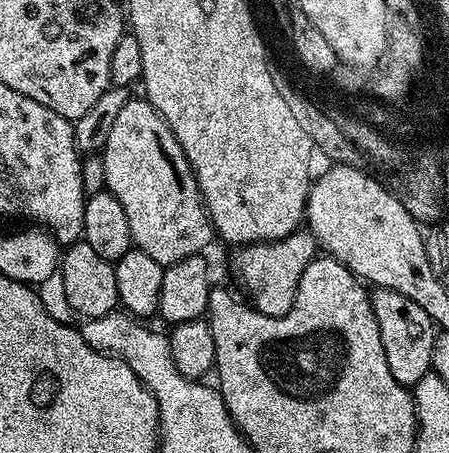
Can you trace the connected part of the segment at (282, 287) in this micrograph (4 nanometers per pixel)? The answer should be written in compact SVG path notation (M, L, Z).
M297 231L280 241L259 241L257 245L241 245L235 250L236 258L232 265L236 268L245 291L252 296L251 304L255 312L267 317L281 317L290 311L302 271L306 271L317 249L316 238L311 232Z

